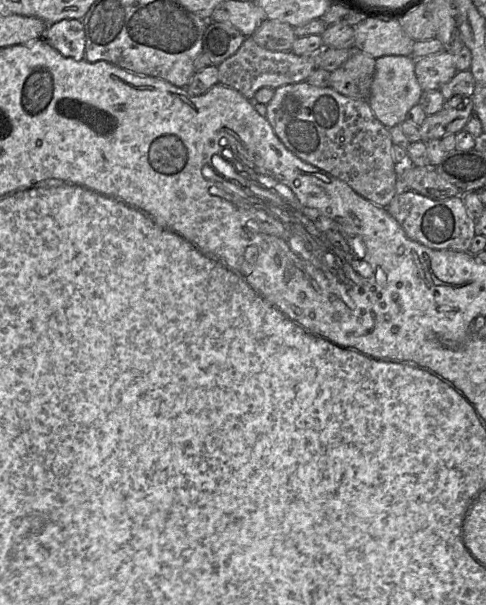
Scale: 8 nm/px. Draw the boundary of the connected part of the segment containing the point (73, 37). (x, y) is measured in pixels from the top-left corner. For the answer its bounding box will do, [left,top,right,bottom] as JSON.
[42,19,85,58]

